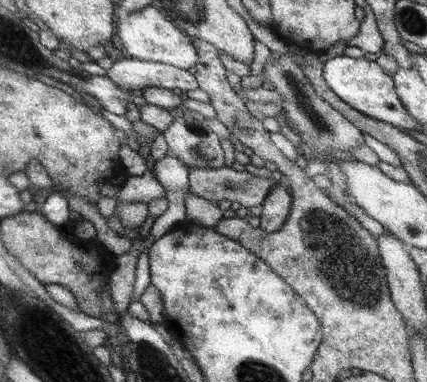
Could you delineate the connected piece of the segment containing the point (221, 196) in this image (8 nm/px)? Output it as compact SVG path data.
M230 165L219 169L187 168L190 192L212 203L237 201L243 206L243 212L263 204L277 182L277 179L257 177L247 170L237 171Z

